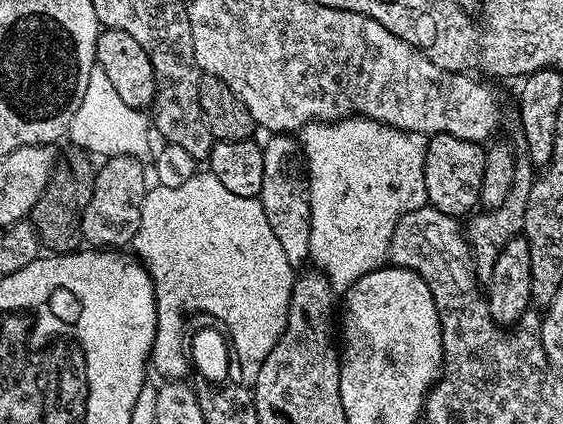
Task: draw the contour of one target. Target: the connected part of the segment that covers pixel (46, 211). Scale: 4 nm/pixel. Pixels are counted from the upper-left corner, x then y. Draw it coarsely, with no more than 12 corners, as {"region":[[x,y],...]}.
{"region":[[81,149],[57,160],[28,219],[47,252],[83,246],[95,164]]}

